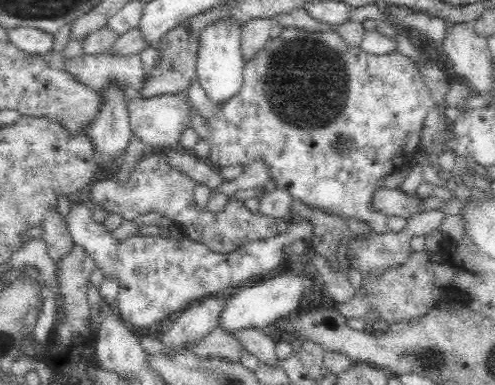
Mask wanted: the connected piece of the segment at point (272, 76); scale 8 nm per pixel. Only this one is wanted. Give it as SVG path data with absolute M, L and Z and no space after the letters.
M295 27L284 28L283 32L268 43L245 65L244 81L239 94L236 94L226 105L215 108L213 118L207 120L199 115L199 112L192 116L192 127L210 144L210 159L215 167L241 166L244 169L261 162L267 166L269 181L275 185L275 189L289 192L292 198L302 200L309 206L329 210L335 214L342 214L346 218L355 218L359 222L365 222L375 234L385 234L389 231L387 215L378 213L371 209L369 198L371 192L377 190L377 180L385 174L391 174L401 168L403 164L412 162L417 154L417 147L420 141L420 132L427 112L434 107L435 102L428 89L423 75L418 69L419 65L413 63L409 57L399 51L387 52L387 54L371 54L365 52L361 47L347 44L341 35L334 30L327 32L307 31Z

